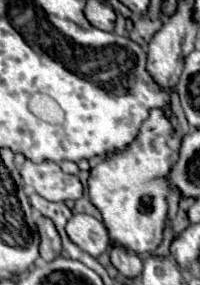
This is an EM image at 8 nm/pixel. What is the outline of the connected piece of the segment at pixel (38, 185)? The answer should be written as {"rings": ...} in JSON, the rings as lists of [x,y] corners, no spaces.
{"rings":[[[26,160],[20,174],[22,174],[24,184],[32,186],[42,198],[50,202],[78,200],[84,194],[84,186],[80,178],[74,174],[62,172],[62,168],[50,160],[42,164],[34,164]]]}

